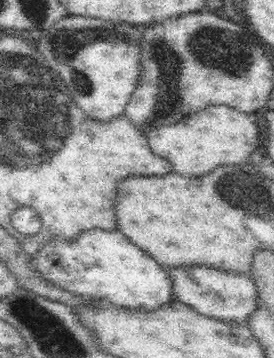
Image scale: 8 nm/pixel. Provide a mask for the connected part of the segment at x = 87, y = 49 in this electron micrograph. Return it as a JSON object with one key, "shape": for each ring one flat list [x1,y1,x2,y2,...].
{"shape":[[71,17,59,19,49,31,41,31,31,37,37,51,67,83,75,103,93,119,109,121,125,113,131,93,135,91,141,75,141,35,143,25,113,23,95,17]]}

